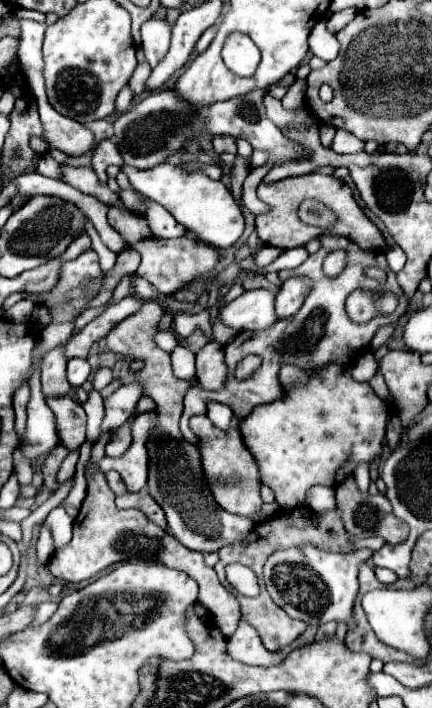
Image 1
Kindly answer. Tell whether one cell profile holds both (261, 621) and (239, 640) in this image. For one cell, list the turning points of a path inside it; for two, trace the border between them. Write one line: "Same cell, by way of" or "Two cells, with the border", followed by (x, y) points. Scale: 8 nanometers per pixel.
Two cells, with the border (241, 618), (256, 629), (259, 633), (259, 638), (268, 651), (286, 651)

